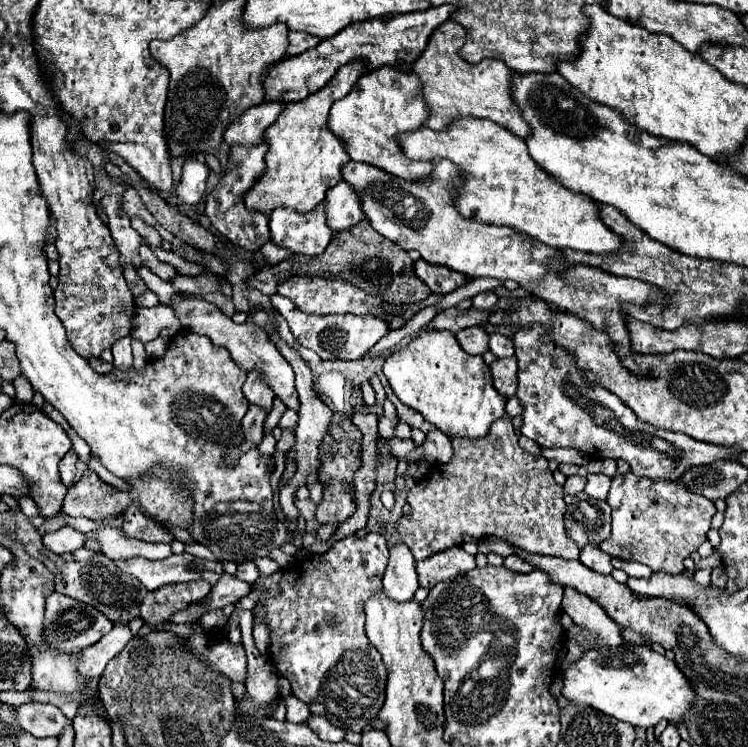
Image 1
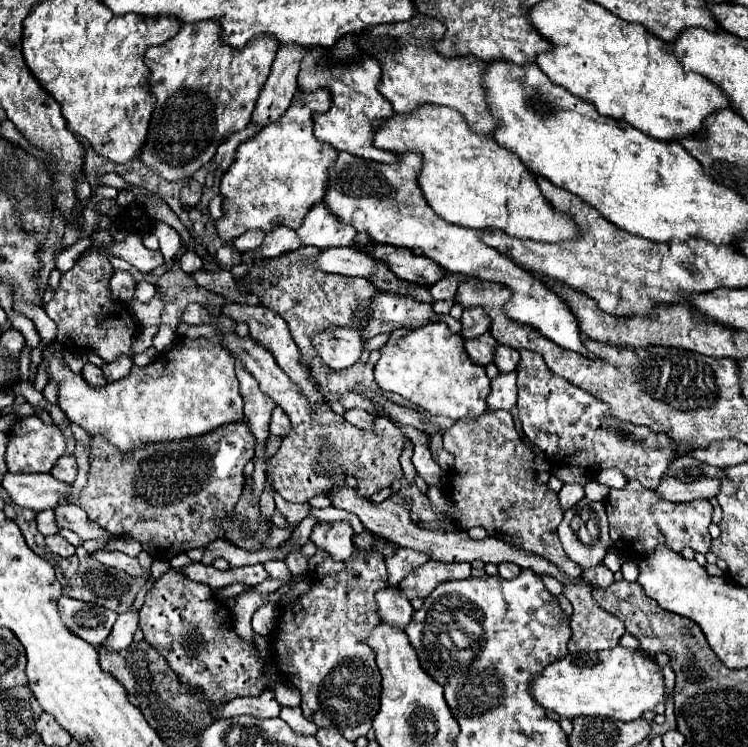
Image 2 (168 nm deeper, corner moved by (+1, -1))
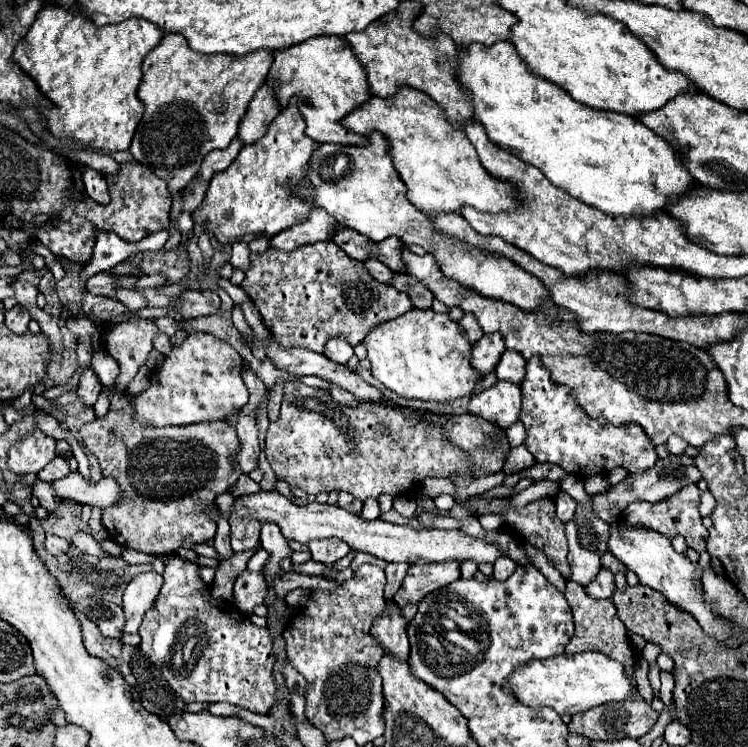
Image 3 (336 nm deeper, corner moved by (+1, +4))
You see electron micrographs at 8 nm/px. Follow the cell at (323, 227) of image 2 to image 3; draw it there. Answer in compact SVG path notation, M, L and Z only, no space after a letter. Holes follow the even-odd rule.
M314 208L306 222L296 224L294 228L288 228L286 232L280 232L272 238L272 246L280 248L284 252L290 252L304 244L314 244L320 240L332 240L334 230L338 228L338 222L320 208Z

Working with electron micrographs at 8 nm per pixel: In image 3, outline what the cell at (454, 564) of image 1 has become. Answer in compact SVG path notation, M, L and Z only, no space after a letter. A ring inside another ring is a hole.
M458 560L410 566L408 574L404 578L404 584L400 586L400 590L394 596L394 602L398 606L404 606L408 602L420 602L432 590L448 586L450 582L454 582L458 578L460 578Z

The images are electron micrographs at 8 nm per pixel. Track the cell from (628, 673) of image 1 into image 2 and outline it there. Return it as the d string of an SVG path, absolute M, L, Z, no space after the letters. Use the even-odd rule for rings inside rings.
M614 647L612 651L590 651L590 653L568 653L564 659L556 661L542 669L540 675L532 679L530 685L532 697L548 711L558 713L560 717L574 719L574 717L612 717L620 721L634 721L640 719L644 711L654 711L656 703L666 699L662 669L642 651L630 651L624 647Z

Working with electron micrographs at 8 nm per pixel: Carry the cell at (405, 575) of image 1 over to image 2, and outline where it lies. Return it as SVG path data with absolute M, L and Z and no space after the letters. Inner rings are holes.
M386 587L378 591L376 603L378 603L378 615L382 623L396 627L396 629L406 629L414 609L410 601L406 601L406 597L398 593L398 587Z

